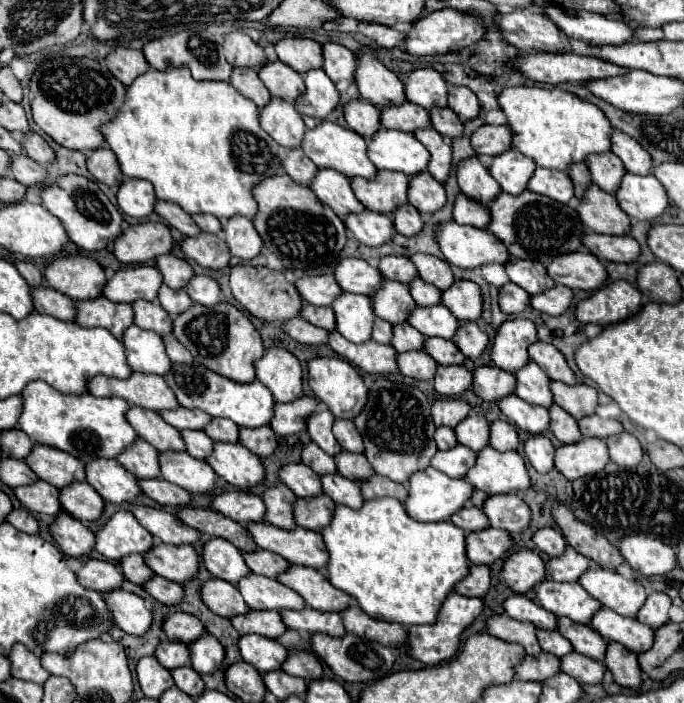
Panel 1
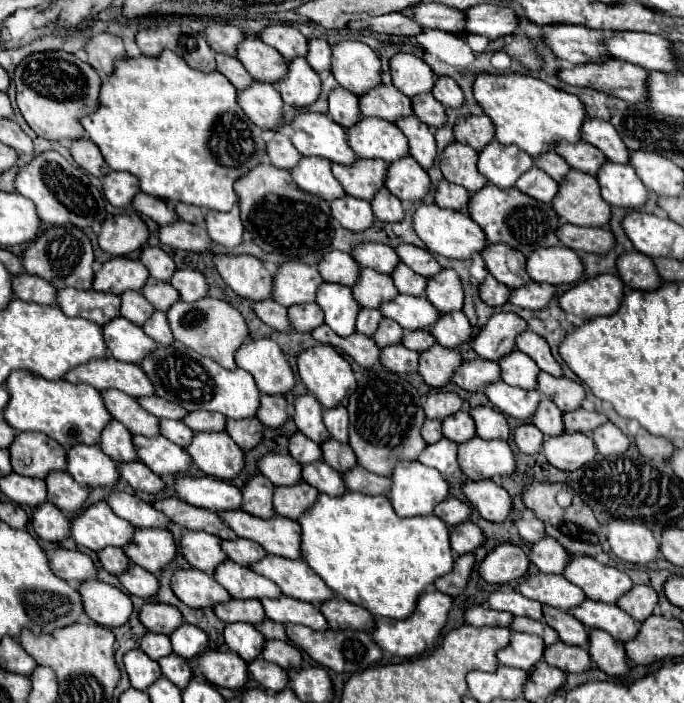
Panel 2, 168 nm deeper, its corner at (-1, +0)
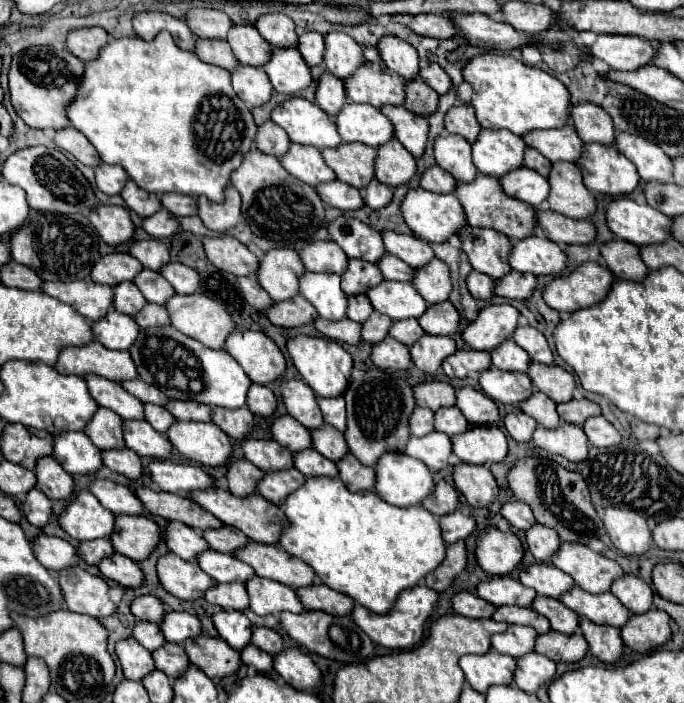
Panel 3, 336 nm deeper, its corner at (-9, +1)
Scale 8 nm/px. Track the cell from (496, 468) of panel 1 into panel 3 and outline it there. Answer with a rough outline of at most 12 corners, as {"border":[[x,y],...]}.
{"border":[[470,425],[452,437],[452,453],[470,465],[502,461],[506,435]]}

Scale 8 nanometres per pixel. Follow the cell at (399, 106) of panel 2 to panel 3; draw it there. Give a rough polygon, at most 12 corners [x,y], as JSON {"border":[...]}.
{"border":[[360,65],[344,79],[346,99],[402,105],[404,81]]}

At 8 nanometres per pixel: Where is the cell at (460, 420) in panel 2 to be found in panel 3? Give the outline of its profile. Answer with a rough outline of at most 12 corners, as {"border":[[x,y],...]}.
{"border":[[458,407],[434,413],[434,429],[452,437],[464,433],[468,421]]}

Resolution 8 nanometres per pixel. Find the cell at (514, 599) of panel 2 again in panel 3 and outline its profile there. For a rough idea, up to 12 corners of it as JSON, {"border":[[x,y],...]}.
{"border":[[492,577],[476,595],[492,605],[530,607],[534,589],[512,577]]}

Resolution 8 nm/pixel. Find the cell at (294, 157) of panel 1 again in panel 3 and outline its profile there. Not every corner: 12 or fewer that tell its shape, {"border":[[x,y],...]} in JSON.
{"border":[[272,121],[258,125],[254,143],[262,153],[280,157],[290,139]]}

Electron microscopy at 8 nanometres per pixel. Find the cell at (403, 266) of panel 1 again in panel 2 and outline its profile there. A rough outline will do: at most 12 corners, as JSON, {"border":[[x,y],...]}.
{"border":[[360,244],[354,260],[364,268],[390,274],[400,258],[382,244]]}

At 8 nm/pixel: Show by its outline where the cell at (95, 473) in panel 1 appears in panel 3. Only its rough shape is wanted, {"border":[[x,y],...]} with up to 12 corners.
{"border":[[82,431],[54,435],[52,457],[70,473],[102,467],[100,449]]}

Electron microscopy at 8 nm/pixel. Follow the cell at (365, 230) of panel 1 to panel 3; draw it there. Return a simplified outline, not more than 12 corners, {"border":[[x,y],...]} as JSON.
{"border":[[338,179],[314,189],[326,205],[356,211],[364,205],[360,191]]}

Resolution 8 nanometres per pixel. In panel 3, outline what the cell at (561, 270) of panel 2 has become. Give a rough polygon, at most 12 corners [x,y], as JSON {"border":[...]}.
{"border":[[532,235],[512,243],[508,263],[520,273],[560,275],[566,255]]}

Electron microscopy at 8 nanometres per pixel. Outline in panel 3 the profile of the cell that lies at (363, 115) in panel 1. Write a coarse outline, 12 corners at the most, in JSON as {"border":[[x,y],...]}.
{"border":[[324,71],[316,87],[316,105],[334,117],[346,95],[342,81]]}

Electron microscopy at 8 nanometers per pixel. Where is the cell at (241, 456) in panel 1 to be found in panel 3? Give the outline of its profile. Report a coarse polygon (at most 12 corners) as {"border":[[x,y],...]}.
{"border":[[174,421],[166,437],[186,459],[226,465],[232,443],[210,421]]}

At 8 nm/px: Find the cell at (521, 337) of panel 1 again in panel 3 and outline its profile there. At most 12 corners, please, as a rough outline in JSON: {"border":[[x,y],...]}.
{"border":[[508,303],[486,305],[462,339],[492,351],[514,333],[520,313]]}

